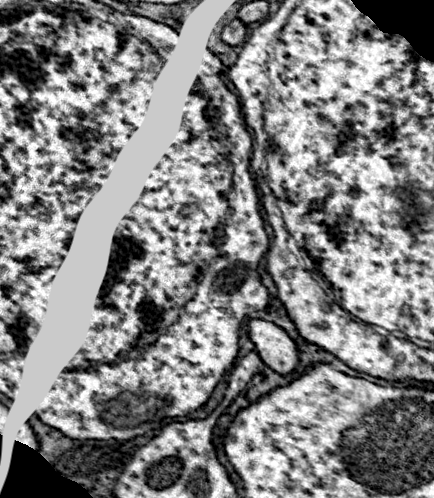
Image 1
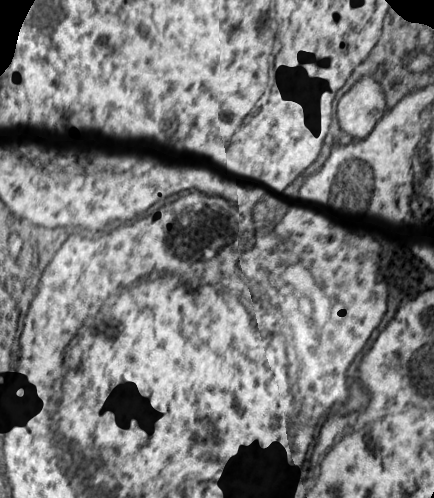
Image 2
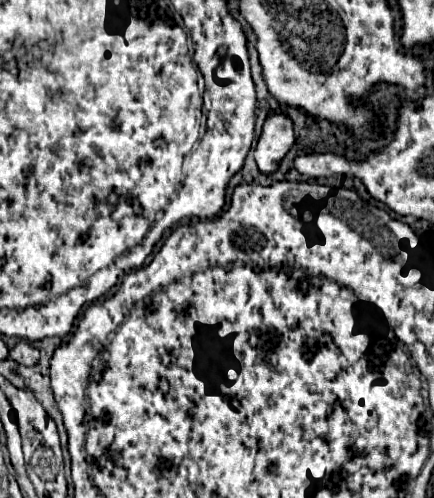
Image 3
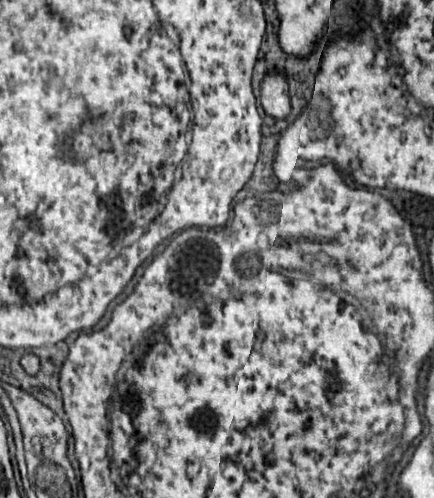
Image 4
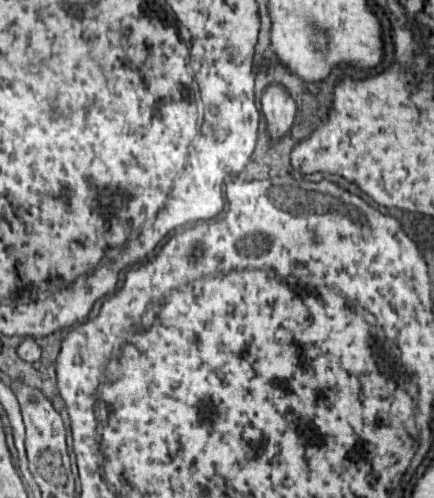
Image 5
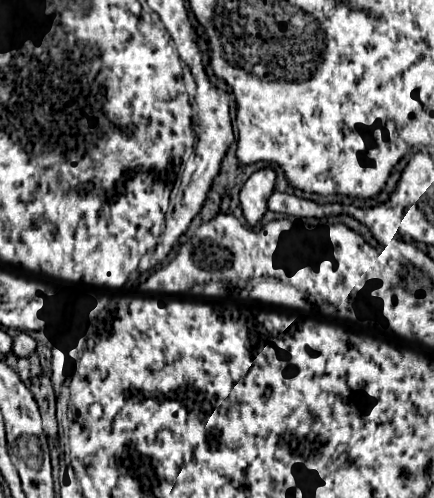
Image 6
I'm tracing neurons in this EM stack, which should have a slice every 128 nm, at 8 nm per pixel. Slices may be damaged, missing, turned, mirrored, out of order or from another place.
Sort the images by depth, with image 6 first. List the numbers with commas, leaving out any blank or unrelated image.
6, 1, 3, 5, 4, 2

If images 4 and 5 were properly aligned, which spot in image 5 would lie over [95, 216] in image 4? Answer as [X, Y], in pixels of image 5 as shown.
[98, 202]

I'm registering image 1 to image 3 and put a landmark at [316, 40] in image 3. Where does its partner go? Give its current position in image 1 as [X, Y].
[373, 456]

